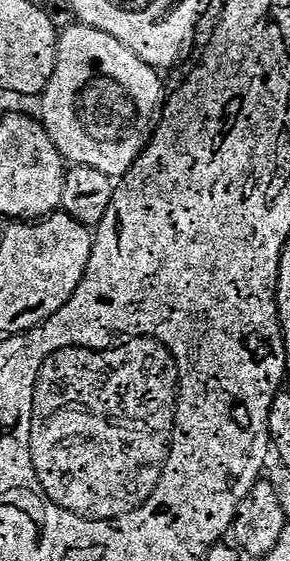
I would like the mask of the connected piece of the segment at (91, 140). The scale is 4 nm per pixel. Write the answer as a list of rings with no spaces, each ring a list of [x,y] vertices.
[[[72,24],[66,30],[62,29],[57,36],[57,59],[53,65],[53,71],[49,77],[49,83],[39,95],[41,101],[41,114],[39,113],[39,121],[44,126],[47,136],[51,136],[51,144],[55,144],[55,148],[65,159],[66,163],[75,166],[86,166],[87,168],[96,168],[98,172],[103,172],[114,180],[120,180],[125,173],[133,167],[137,157],[145,150],[145,145],[149,143],[149,139],[155,129],[155,123],[158,121],[159,115],[163,110],[163,94],[161,98],[161,78],[162,75],[153,67],[147,65],[143,60],[139,60],[139,56],[135,56],[135,52],[131,52],[131,48],[127,48],[123,44],[119,44],[119,40],[115,40],[115,36],[107,36],[107,32],[99,32],[99,28],[91,28],[84,24]]]

